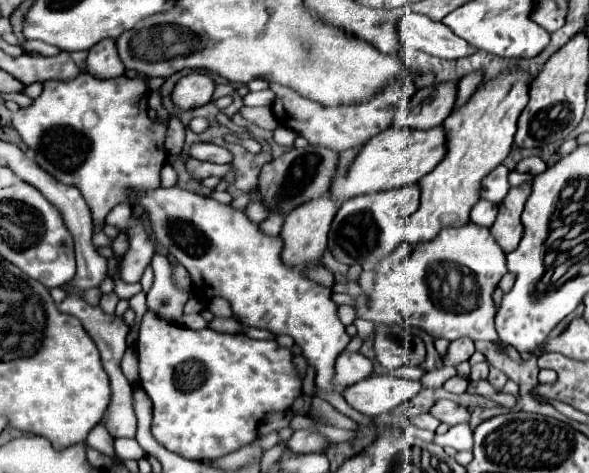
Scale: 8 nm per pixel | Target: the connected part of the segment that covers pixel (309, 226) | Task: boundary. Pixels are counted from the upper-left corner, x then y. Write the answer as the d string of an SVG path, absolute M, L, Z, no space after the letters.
M322 195L320 199L312 199L312 203L304 203L304 207L296 207L296 211L286 215L284 221L284 229L280 233L280 237L284 239L284 251L282 251L282 259L286 265L302 265L302 263L314 263L314 269L310 273L310 277L322 285L332 287L334 285L334 277L332 273L320 263L320 257L326 249L326 237L330 231L330 223L338 211L340 203L334 197Z

